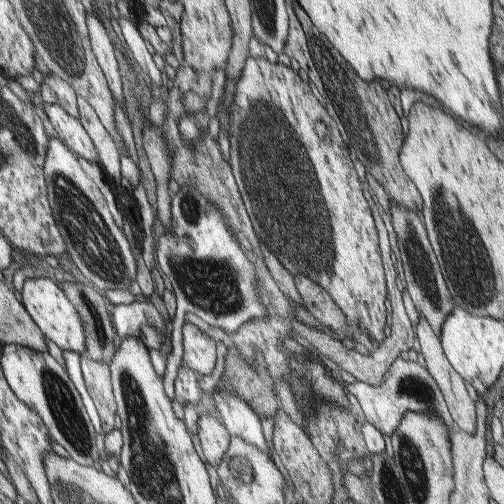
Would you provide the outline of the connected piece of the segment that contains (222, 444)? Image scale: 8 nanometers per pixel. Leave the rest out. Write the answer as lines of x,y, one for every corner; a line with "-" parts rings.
206,413
197,419
197,438
203,452
203,460
211,466
217,466
221,456
229,446
230,436
221,426
220,419
213,413

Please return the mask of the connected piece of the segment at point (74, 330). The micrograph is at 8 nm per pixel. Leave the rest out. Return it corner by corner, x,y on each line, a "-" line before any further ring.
32,275
23,282
21,290
21,304
25,307
27,314
39,327
39,332
47,340
51,340
60,350
71,350
77,354
84,354
85,351
85,334
83,334
83,323
71,302
65,298
59,284
46,278
37,278

